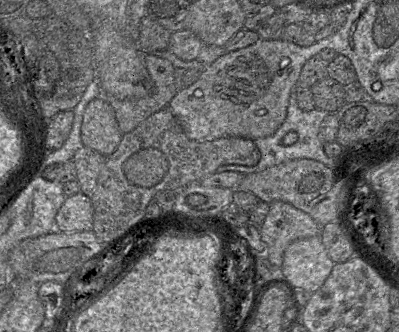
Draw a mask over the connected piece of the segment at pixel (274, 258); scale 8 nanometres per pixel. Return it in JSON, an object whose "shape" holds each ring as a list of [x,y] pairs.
{"shape":[[[274,201],[259,229],[265,243],[265,257],[275,268],[281,268],[284,251],[297,239],[320,234],[321,226],[306,212],[293,205]]]}

